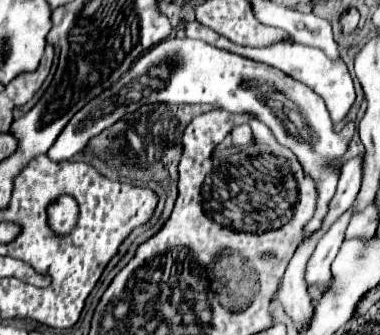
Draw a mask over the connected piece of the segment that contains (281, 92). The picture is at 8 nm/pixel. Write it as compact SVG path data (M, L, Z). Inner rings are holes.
M169 37L155 45L139 59L133 69L129 69L117 83L113 83L111 89L105 89L99 97L89 101L81 111L73 115L73 119L65 125L53 147L47 151L47 157L51 161L71 159L73 155L85 149L91 137L111 127L117 119L123 119L125 115L135 113L143 105L153 103L209 103L231 113L257 115L259 121L267 123L277 141L299 157L305 171L317 181L317 215L313 221L309 221L305 235L311 235L319 229L339 179L339 173L327 169L327 165L337 167L337 163L331 163L331 159L345 153L347 143L356 129L355 123L345 121L341 132L333 133L325 101L311 87L289 77L281 69L229 51L221 51L199 39Z

